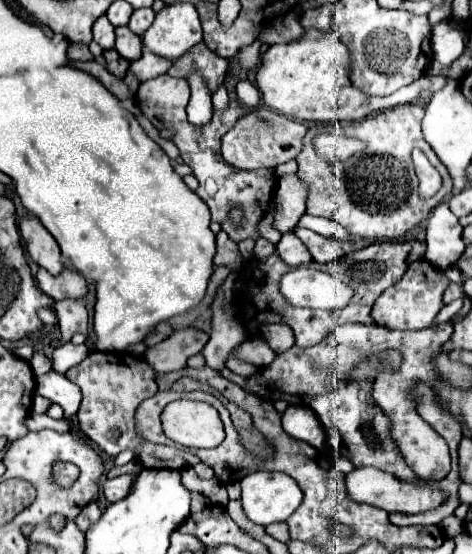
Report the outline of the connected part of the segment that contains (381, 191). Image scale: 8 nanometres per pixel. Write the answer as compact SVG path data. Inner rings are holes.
M405 104L395 106L389 110L381 110L361 122L345 122L339 124L339 128L345 134L353 134L367 142L367 150L363 154L357 154L349 158L347 162L339 164L337 168L331 168L327 160L319 158L311 146L313 134L325 132L327 126L311 126L309 132L303 138L303 150L295 158L299 164L297 176L307 184L309 196L307 196L307 214L323 216L329 220L335 220L341 224L351 236L361 238L385 238L395 240L401 238L405 232L419 226L425 218L429 218L431 210L445 200L445 196L451 194L451 176L443 162L435 156L431 146L425 142L421 132L421 120L423 120L423 106L417 104ZM413 148L425 150L429 156L429 162L439 168L439 174L443 178L441 190L423 200L417 194L417 176L411 162L411 150Z

